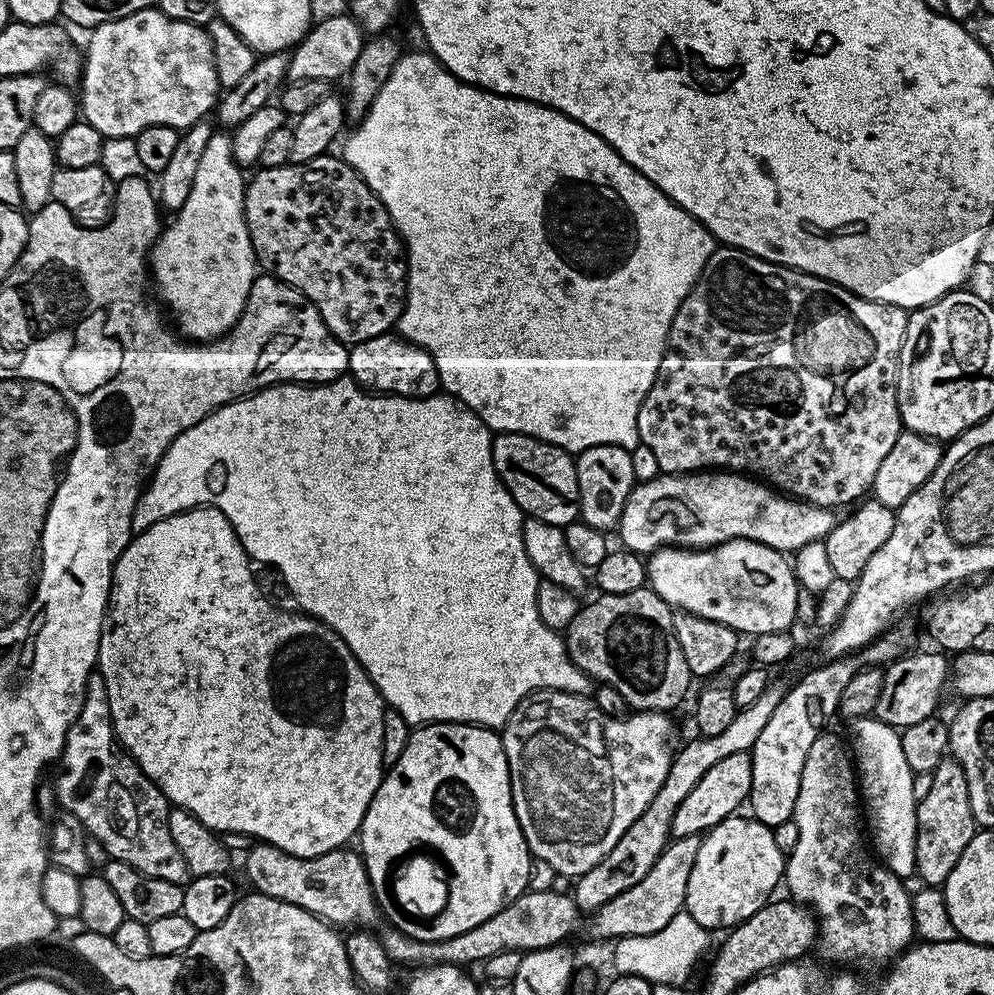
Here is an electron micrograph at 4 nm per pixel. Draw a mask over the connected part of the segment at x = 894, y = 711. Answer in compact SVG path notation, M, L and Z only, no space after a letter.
M943 651L916 652L913 656L901 655L884 668L882 698L878 698L875 719L886 722L890 727L903 730L922 722L922 718L937 715L940 695L944 692L944 683L950 680L950 660Z

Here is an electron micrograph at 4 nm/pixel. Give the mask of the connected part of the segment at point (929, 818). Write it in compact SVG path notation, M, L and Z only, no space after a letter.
M946 758L931 773L932 785L923 789L916 805L916 871L928 886L943 886L950 878L950 870L962 858L962 850L970 846L978 825L970 810L970 790L966 786L966 774L955 758Z

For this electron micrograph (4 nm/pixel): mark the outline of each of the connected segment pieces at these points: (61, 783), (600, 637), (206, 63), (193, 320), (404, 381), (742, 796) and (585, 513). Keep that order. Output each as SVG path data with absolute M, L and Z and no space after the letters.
M93 674L88 678L80 713L70 726L64 751L58 761L60 777L56 780L56 796L60 799L59 807L74 813L78 822L82 822L85 833L102 842L105 853L111 859L127 862L129 866L134 866L134 870L150 874L150 878L162 878L165 882L183 885L189 879L188 867L186 858L182 858L178 846L174 846L174 838L170 838L168 800L161 794L160 787L136 765L136 759L121 748L116 731L112 728L106 682L99 674Z
M645 586L638 590L630 590L630 594L610 594L609 596L597 595L597 600L592 600L583 605L578 614L574 614L574 622L570 622L570 626L566 630L564 636L564 645L568 647L568 657L574 662L574 666L581 668L585 674L593 680L597 685L608 684L614 690L618 690L618 694L622 694L622 698L626 698L629 709L637 712L662 712L671 713L671 708L676 708L688 696L688 687L694 683L694 677L690 666L686 664L686 654L682 654L682 646L678 646L678 634L674 634L674 622L672 621L673 609L657 592L653 592L651 587Z
M153 6L138 10L134 14L126 14L126 18L118 18L100 24L97 28L91 29L89 36L92 37L88 40L88 52L86 48L82 56L82 79L78 84L78 99L83 123L94 126L94 130L98 130L101 136L105 138L109 136L135 138L142 130L146 130L146 126L170 126L177 130L187 130L193 124L201 123L207 117L204 115L207 112L209 115L215 109L222 95L222 89L218 82L218 70L214 70L214 46L208 37L207 27L190 22L178 22L178 18L166 18L166 14L162 14L159 7Z
M224 130L213 131L210 142L206 142L206 151L198 161L198 174L194 174L194 186L190 186L190 198L186 198L186 206L175 212L169 224L167 221L150 249L150 280L155 295L170 316L172 311L179 335L192 342L219 340L231 332L244 307L248 305L252 282L258 275L256 251L252 249L244 217L246 176L240 172L243 172L241 165L232 156L231 135Z
M391 333L353 345L348 354L348 374L365 391L377 395L430 397L440 388L437 367L428 352Z
M751 751L731 754L730 757L716 762L700 781L694 790L682 799L681 804L674 811L671 835L680 837L686 835L701 835L709 832L718 822L737 811L740 803L749 799L752 790L752 754Z
M599 444L590 446L575 457L580 495L579 519L608 534L619 529L626 498L630 498L638 481L634 478L634 466L630 462L631 451L622 444Z

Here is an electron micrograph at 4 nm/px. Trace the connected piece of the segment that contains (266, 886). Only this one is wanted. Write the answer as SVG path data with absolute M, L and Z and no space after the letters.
M256 842L253 845L252 849L247 849L244 872L255 891L302 906L302 910L313 912L333 926L372 926L375 922L378 917L376 895L372 892L372 883L359 851L337 850L314 858L298 858L273 844Z

